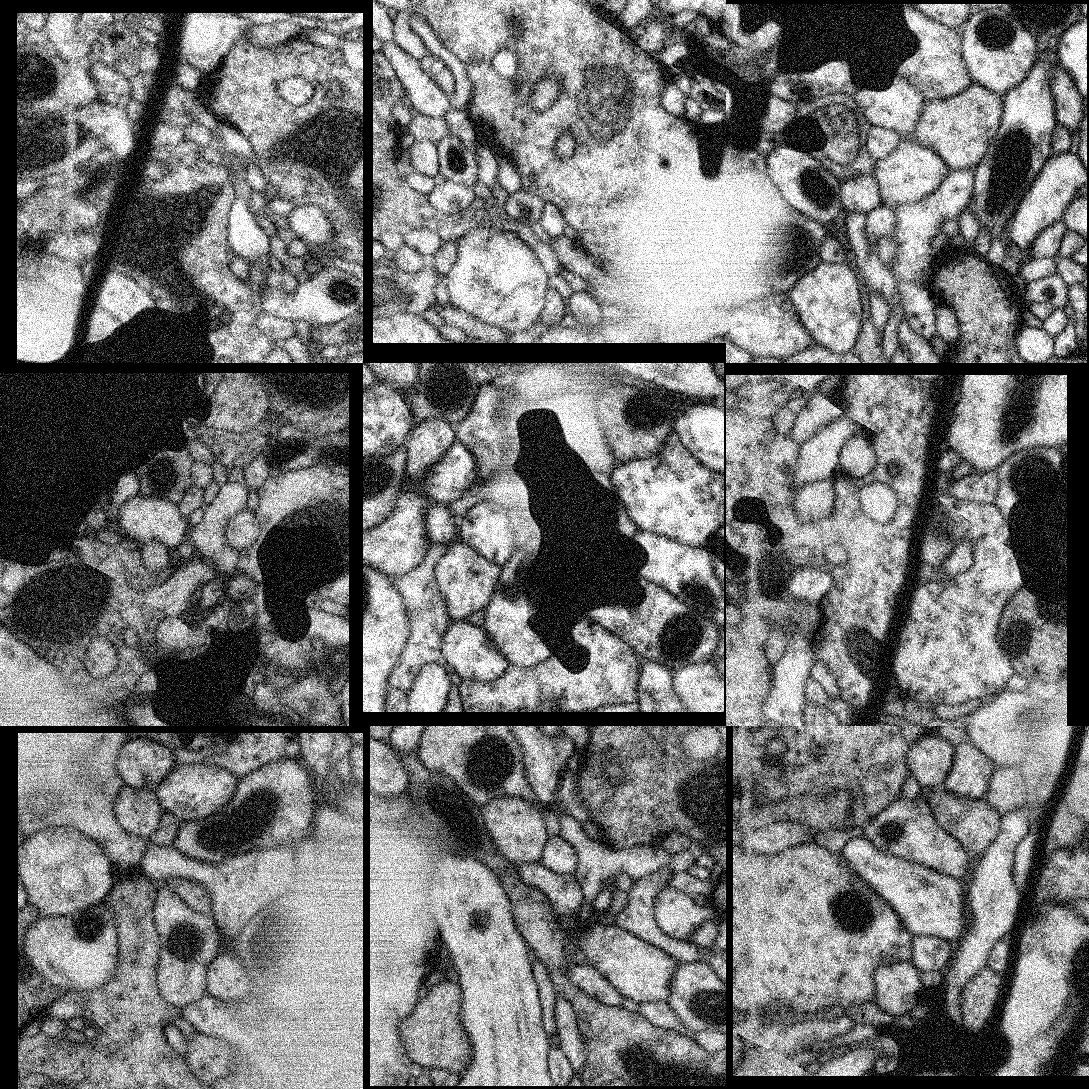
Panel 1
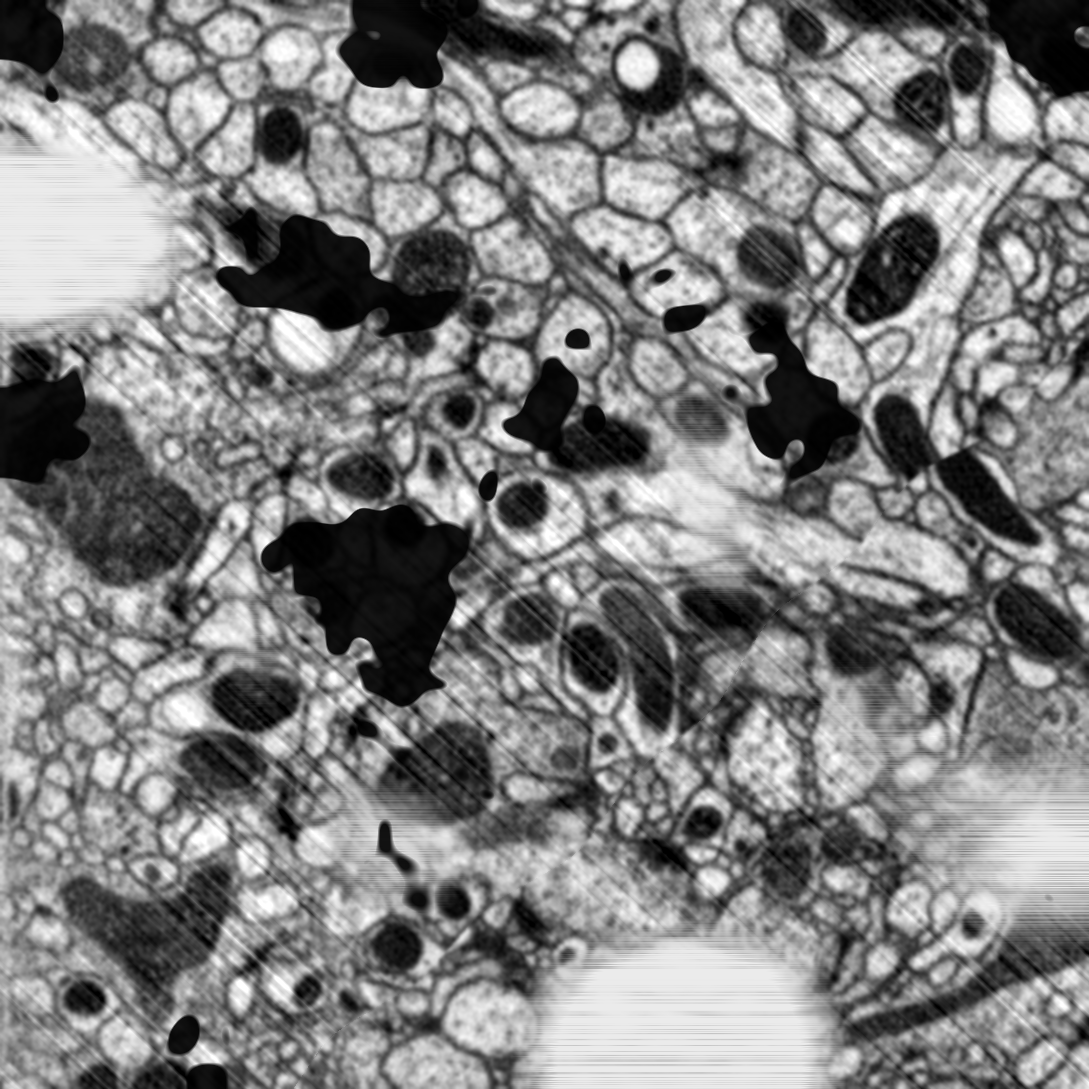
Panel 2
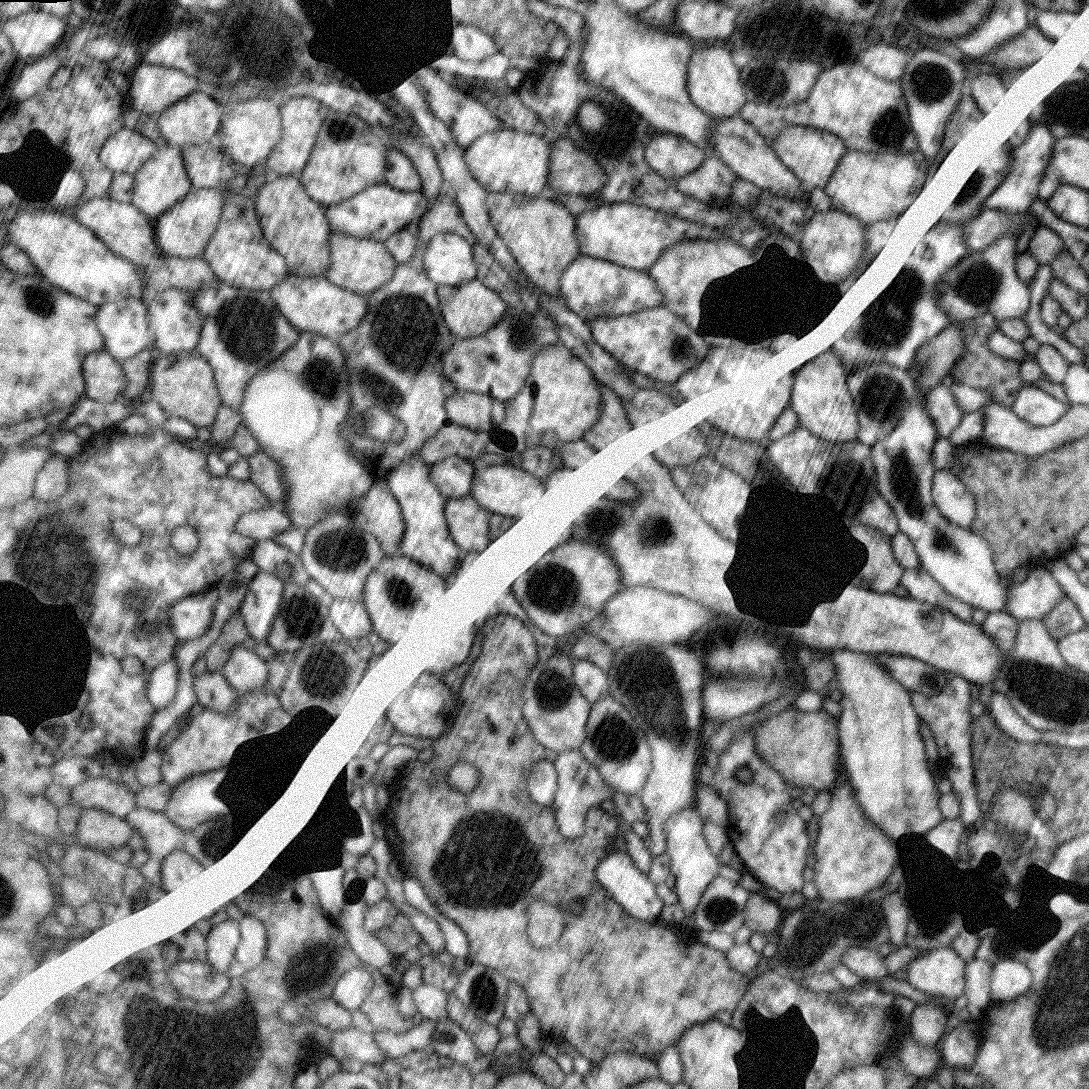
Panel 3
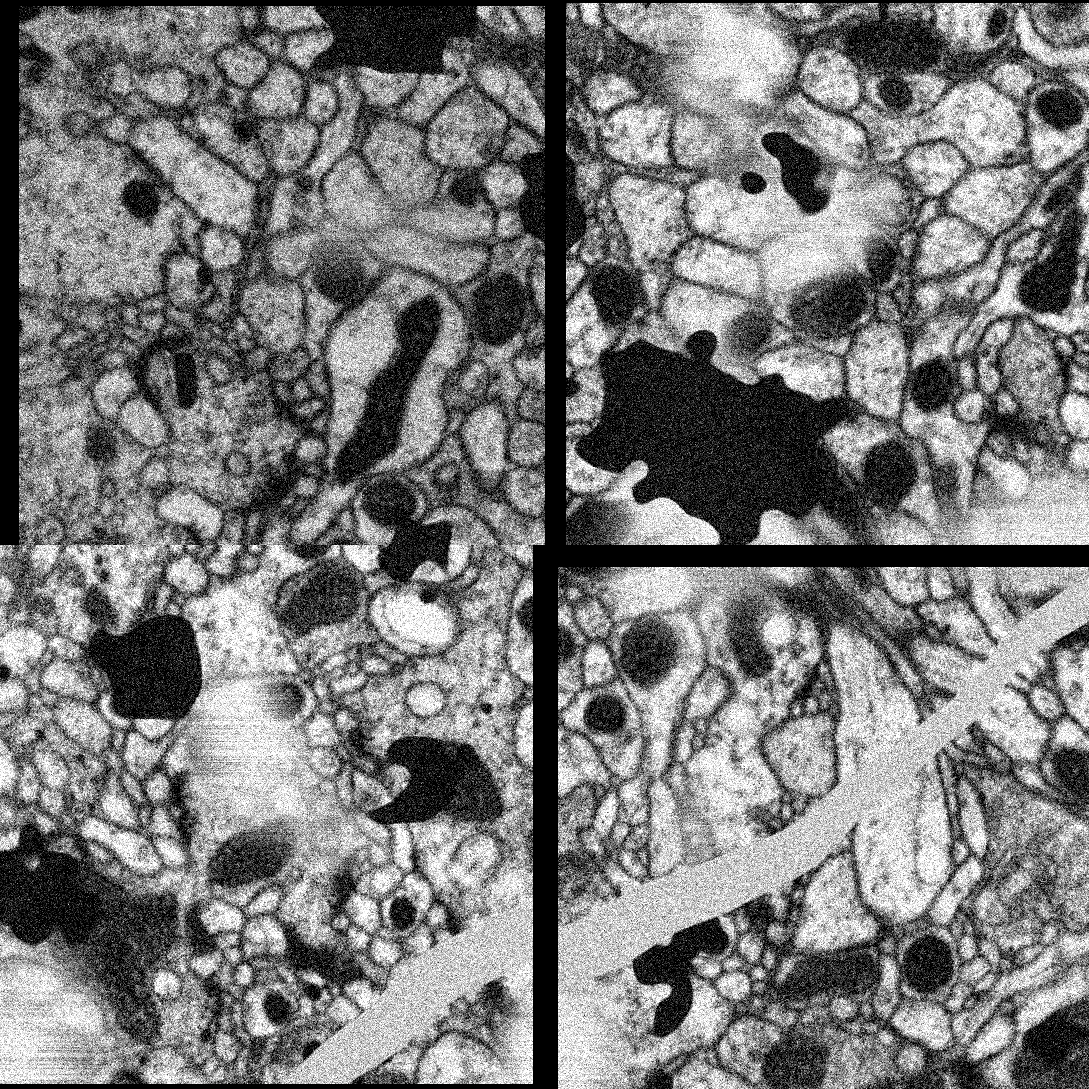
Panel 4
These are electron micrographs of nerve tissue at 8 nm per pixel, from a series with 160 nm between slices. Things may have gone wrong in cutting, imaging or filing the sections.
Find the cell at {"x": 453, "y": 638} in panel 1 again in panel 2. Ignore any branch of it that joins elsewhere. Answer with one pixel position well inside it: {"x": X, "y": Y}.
{"x": 511, "y": 369}

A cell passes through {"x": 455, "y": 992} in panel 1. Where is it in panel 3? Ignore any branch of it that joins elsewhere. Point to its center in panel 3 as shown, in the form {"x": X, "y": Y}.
{"x": 804, "y": 746}

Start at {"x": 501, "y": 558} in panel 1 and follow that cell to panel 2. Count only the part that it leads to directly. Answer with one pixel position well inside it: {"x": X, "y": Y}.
{"x": 479, "y": 203}

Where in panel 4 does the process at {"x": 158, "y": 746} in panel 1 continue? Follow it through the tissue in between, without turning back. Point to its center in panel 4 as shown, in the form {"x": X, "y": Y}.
{"x": 531, "y": 444}

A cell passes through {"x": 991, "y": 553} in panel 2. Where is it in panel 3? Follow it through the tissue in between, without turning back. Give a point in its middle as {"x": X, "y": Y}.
{"x": 1003, "y": 629}

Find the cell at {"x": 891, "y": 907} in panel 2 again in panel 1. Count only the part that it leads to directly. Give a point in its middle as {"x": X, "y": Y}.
{"x": 145, "y": 519}

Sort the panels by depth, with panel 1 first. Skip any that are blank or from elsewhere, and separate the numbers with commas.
1, 4, 3, 2

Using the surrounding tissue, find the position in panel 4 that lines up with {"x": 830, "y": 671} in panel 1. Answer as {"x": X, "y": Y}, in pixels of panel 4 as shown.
{"x": 64, "y": 624}

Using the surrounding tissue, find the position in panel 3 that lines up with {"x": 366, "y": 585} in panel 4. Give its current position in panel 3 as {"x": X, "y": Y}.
{"x": 364, "y": 652}

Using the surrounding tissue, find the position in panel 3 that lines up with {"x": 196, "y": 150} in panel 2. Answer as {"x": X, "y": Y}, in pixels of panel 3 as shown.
{"x": 157, "y": 235}

